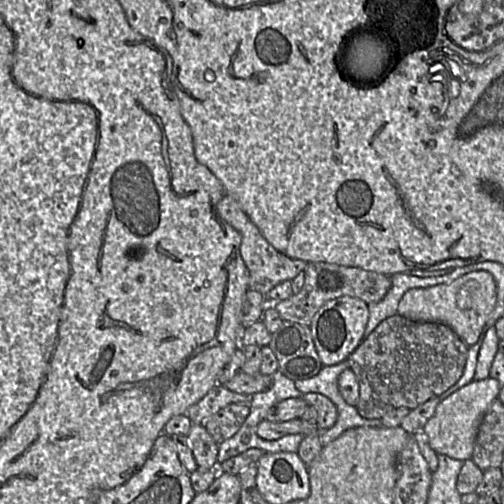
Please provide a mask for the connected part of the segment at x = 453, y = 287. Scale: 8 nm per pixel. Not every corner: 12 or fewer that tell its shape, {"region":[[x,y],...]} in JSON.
{"region":[[481,270],[409,289],[396,314],[444,323],[470,347],[496,300]]}

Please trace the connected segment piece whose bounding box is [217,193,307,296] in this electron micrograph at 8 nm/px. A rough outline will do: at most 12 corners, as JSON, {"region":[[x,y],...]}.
{"region":[[233,196],[217,213],[240,234],[250,289],[265,296],[307,262],[277,251]]}

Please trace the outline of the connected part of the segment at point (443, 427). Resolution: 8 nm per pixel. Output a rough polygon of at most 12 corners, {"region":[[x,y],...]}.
{"region":[[472,380],[423,427],[431,448],[470,459],[499,381]]}

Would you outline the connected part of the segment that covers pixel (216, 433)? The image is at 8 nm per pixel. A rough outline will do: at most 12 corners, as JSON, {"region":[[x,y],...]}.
{"region":[[231,403],[203,425],[216,443],[232,437],[250,413]]}

